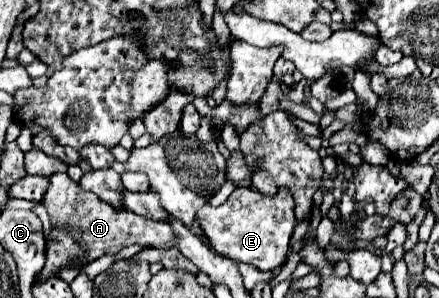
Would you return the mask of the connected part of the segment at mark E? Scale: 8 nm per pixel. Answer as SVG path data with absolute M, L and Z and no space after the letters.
M280 186L277 194L268 196L253 188L235 188L219 206L201 206L195 222L209 240L215 254L233 262L245 262L259 270L275 270L287 260L289 238L295 226L295 203L290 191Z

